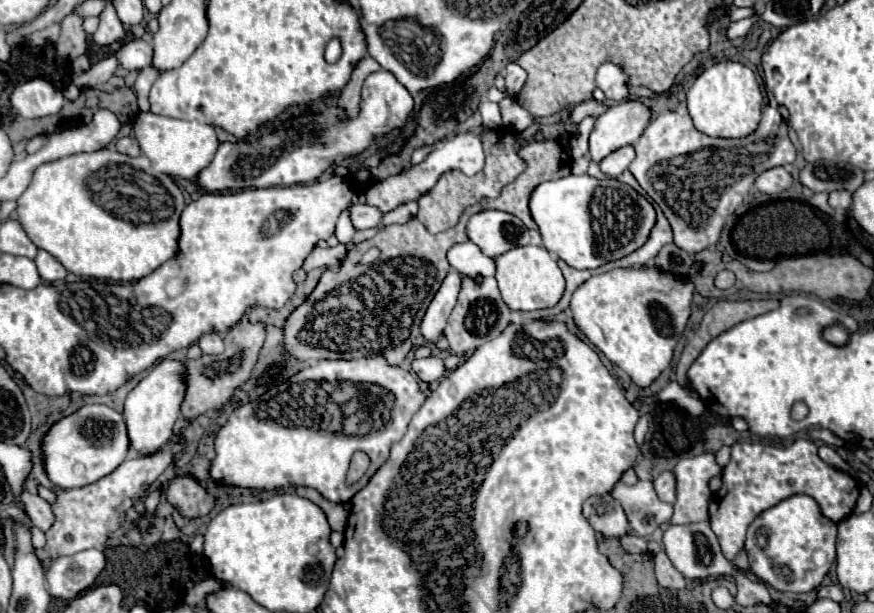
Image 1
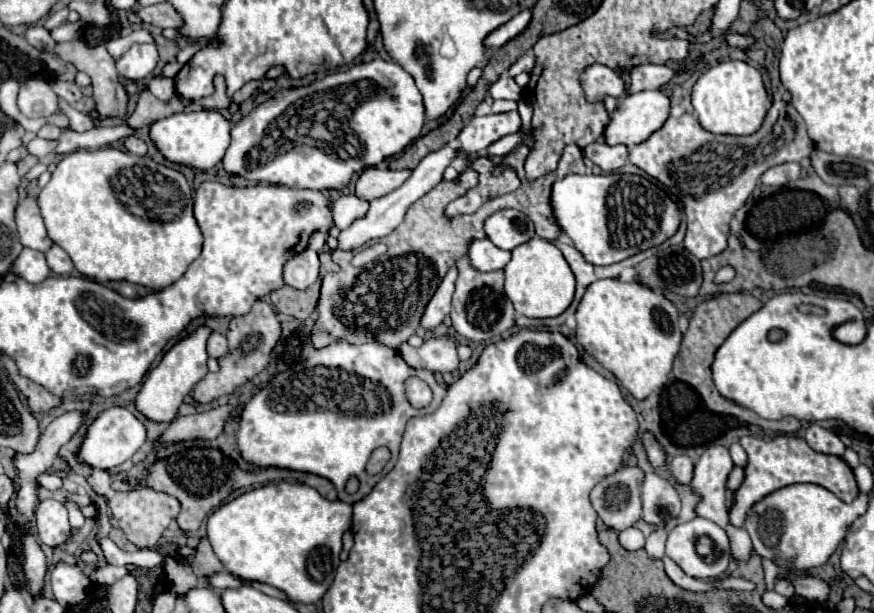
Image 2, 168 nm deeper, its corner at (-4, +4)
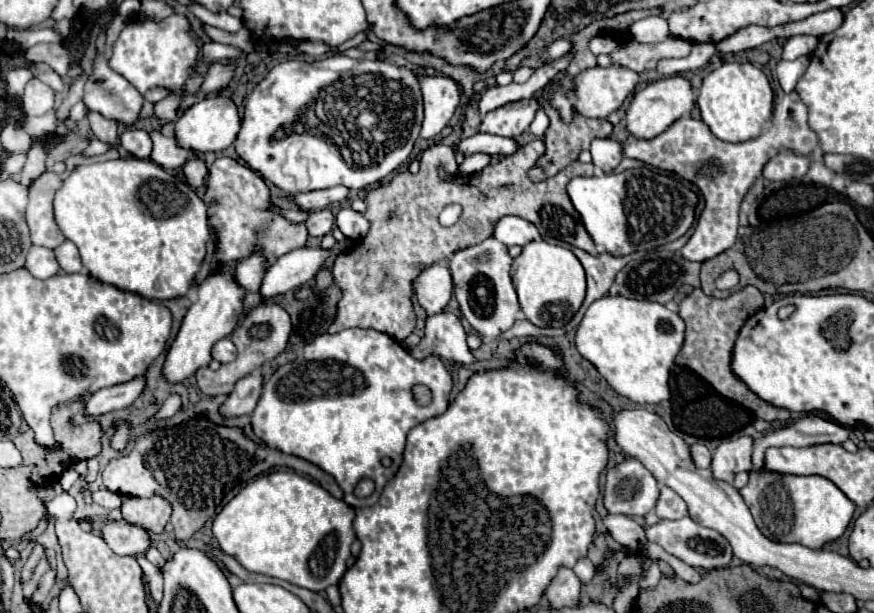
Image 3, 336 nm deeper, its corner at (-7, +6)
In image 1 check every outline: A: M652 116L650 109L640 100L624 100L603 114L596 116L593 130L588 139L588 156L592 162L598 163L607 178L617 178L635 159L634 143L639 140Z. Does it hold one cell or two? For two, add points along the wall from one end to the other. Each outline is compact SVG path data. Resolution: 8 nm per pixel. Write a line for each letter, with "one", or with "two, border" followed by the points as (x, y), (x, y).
A: two, border (633, 146), (631, 144), (620, 146), (607, 154), (598, 163)

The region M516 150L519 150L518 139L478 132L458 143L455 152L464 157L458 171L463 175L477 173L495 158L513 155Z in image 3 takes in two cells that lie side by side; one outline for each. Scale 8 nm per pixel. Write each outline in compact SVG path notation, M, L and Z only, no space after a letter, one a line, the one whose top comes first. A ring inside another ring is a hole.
M478 132L473 137L462 139L458 143L455 152L456 154L462 153L463 157L481 152L498 158L513 155L516 150L519 150L518 139Z
M473 153L473 155L464 157L464 161L458 165L458 171L463 175L477 173L484 169L484 167L487 167L489 163L492 163L494 159L495 157L488 153Z

